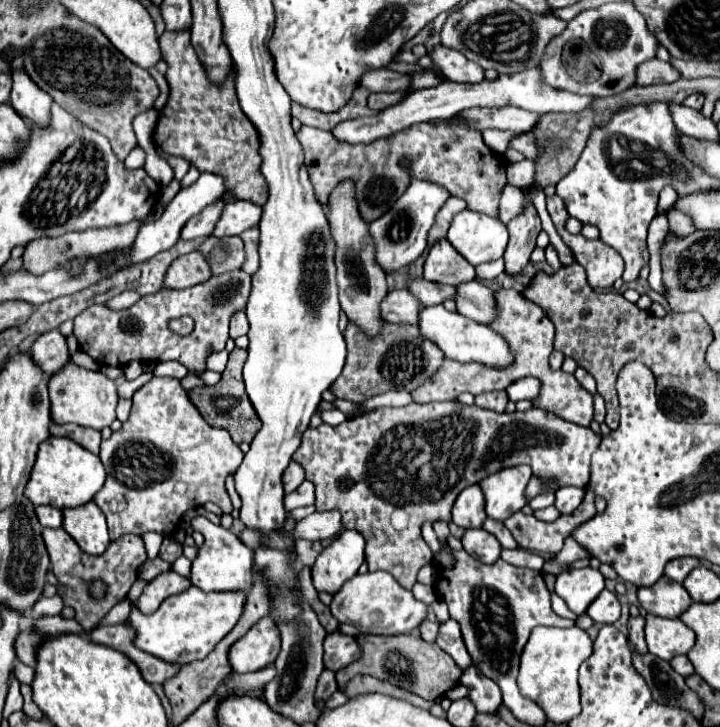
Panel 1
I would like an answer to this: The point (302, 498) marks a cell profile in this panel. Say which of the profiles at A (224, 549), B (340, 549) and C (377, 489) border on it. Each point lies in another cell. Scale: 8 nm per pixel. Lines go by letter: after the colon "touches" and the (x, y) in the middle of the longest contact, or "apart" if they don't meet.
A: apart
B: apart
C: touches (315, 489)

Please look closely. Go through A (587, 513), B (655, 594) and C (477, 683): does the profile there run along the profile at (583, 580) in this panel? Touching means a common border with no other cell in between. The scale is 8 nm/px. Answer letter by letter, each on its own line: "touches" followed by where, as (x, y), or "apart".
A: apart
B: apart
C: apart

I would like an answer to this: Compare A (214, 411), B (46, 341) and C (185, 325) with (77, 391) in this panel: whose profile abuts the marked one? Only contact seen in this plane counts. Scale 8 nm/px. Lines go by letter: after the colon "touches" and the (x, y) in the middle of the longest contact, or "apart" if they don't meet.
A: apart
B: touches (61, 370)
C: apart

